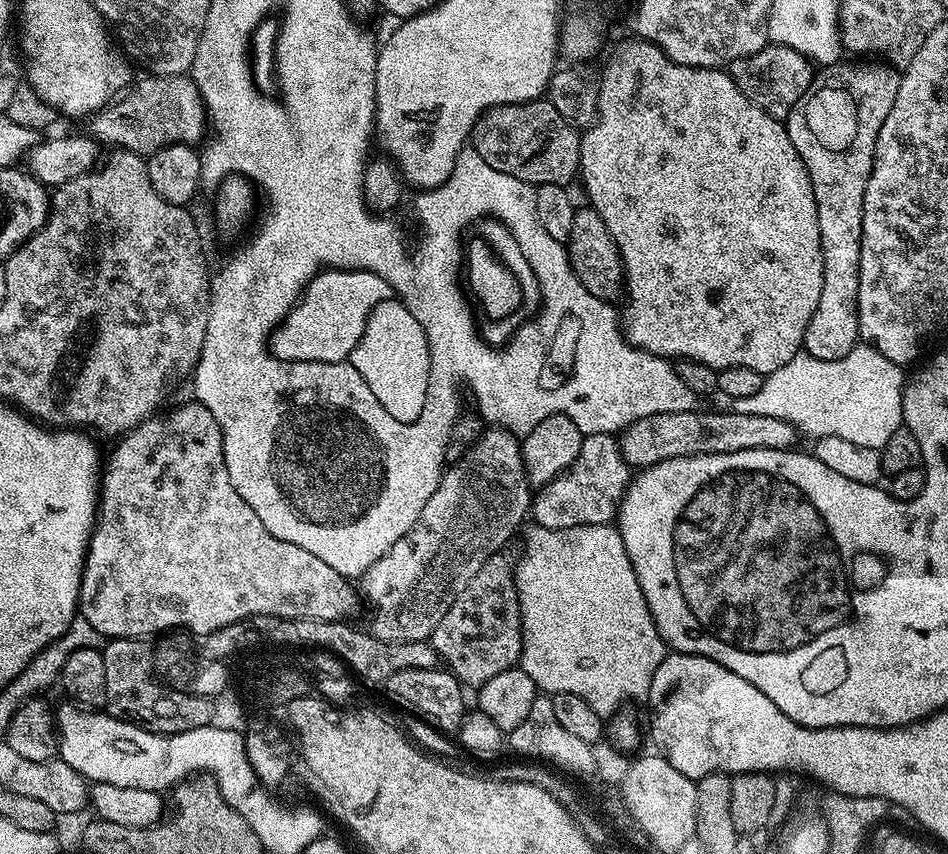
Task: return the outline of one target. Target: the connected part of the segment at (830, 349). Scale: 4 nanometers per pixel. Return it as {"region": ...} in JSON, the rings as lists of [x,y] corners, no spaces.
{"region":[[[837,62],[825,67],[821,71],[824,73],[821,76],[819,73],[813,79],[810,87],[802,94],[802,98],[798,98],[798,102],[786,117],[788,137],[794,146],[794,150],[798,150],[798,154],[806,166],[808,177],[812,183],[812,193],[816,199],[816,209],[818,210],[818,230],[820,231],[820,249],[822,250],[822,294],[818,298],[818,306],[814,310],[812,320],[806,326],[803,351],[808,352],[811,356],[819,360],[837,360],[838,358],[842,358],[846,354],[850,354],[850,350],[855,348],[860,340],[860,323],[858,322],[858,274],[860,273],[860,255],[862,254],[862,206],[864,205],[864,191],[866,190],[868,173],[872,170],[872,155],[876,153],[876,139],[882,130],[882,122],[886,122],[886,114],[890,114],[890,106],[894,106],[894,98],[898,94],[898,86],[900,85],[901,78],[901,73],[895,67],[889,66],[884,62],[876,62],[880,64],[844,63]]]}

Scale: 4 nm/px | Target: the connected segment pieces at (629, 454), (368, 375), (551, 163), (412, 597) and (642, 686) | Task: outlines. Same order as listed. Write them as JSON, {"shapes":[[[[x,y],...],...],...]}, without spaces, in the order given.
{"shapes":[[[[735,410],[704,411],[659,412],[629,424],[618,436],[625,460],[629,465],[643,470],[651,464],[660,463],[661,460],[683,456],[740,450],[782,450],[783,448],[792,450],[797,447],[796,427],[790,422],[782,422],[782,418],[770,418],[766,414],[750,414]]],[[[382,300],[369,314],[362,338],[348,359],[362,378],[366,378],[379,404],[403,424],[412,424],[418,419],[426,398],[432,344],[424,328],[403,301]]],[[[541,98],[527,100],[524,104],[503,104],[497,108],[489,108],[472,128],[471,147],[475,148],[494,170],[502,170],[514,178],[533,186],[542,184],[571,185],[572,179],[577,179],[580,170],[580,138],[581,133],[569,120],[562,118],[551,100]]],[[[492,432],[480,443],[475,443],[464,453],[463,459],[455,461],[441,475],[440,485],[430,494],[426,506],[422,506],[416,524],[378,562],[365,570],[359,581],[368,604],[372,607],[370,631],[379,640],[390,642],[414,642],[428,640],[434,626],[442,622],[442,614],[450,610],[454,598],[482,570],[490,557],[497,555],[500,548],[515,532],[516,527],[529,515],[534,499],[533,489],[524,472],[524,459],[520,453],[521,441],[511,432]]],[[[612,524],[569,528],[532,526],[528,532],[528,553],[518,560],[514,571],[522,630],[519,667],[534,678],[541,693],[573,692],[578,698],[586,698],[597,714],[605,718],[619,713],[623,700],[647,697],[654,670],[658,670],[665,658],[666,645],[638,584],[638,574],[626,554],[619,527]]]]}

